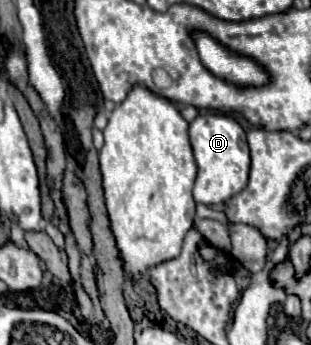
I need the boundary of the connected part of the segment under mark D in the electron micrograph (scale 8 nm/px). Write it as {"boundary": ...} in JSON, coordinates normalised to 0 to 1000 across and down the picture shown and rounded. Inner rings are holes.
{"boundary":[[[720,328],[637,333],[611,357],[611,414],[637,478],[637,513],[617,548],[630,588],[714,594],[791,542],[804,493],[804,432],[791,409],[791,380],[759,345]]]}

